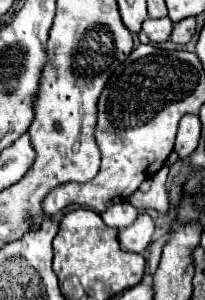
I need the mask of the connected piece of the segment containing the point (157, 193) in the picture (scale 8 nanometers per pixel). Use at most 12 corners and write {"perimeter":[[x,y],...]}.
{"perimeter":[[168,165],[152,177],[146,193],[136,191],[130,201],[138,209],[168,209]]}

